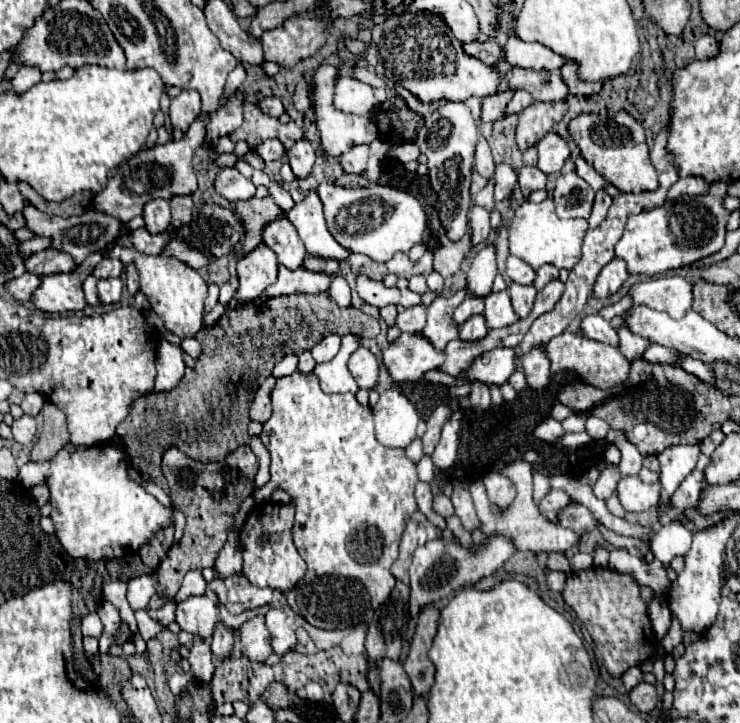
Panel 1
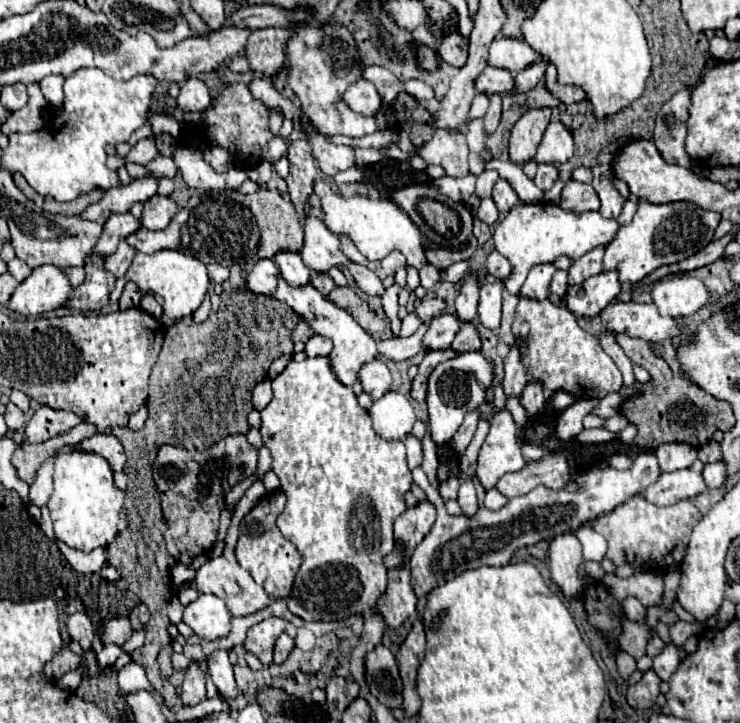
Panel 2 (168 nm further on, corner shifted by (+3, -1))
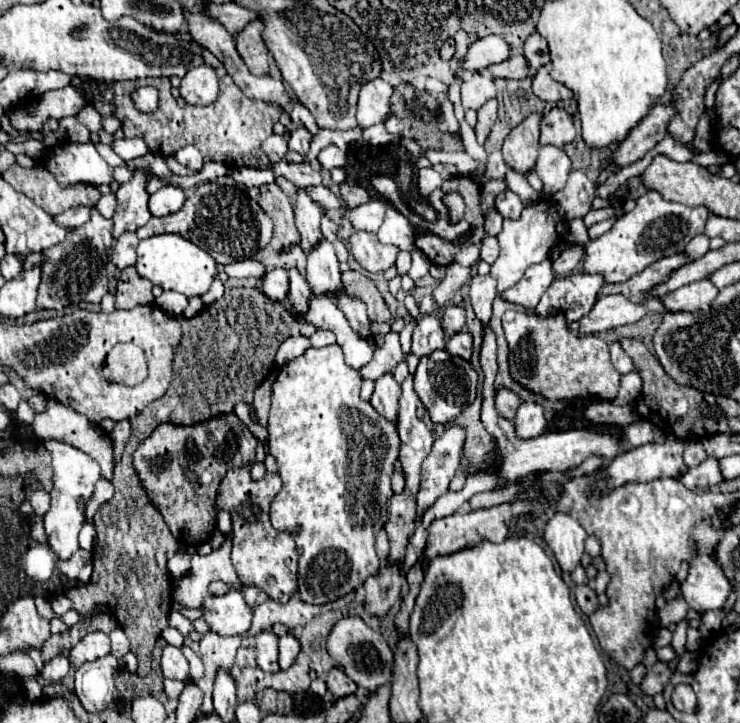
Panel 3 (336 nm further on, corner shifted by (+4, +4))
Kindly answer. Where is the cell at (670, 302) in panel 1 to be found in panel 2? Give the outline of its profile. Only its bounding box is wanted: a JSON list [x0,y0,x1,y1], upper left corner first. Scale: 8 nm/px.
[651,276,709,318]

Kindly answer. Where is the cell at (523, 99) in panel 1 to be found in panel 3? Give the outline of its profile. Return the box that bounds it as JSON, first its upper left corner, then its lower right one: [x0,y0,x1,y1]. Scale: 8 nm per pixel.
[524,33,550,71]

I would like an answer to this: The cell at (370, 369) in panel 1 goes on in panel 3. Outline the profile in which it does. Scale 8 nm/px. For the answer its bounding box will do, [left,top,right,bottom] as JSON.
[370,373,402,423]

